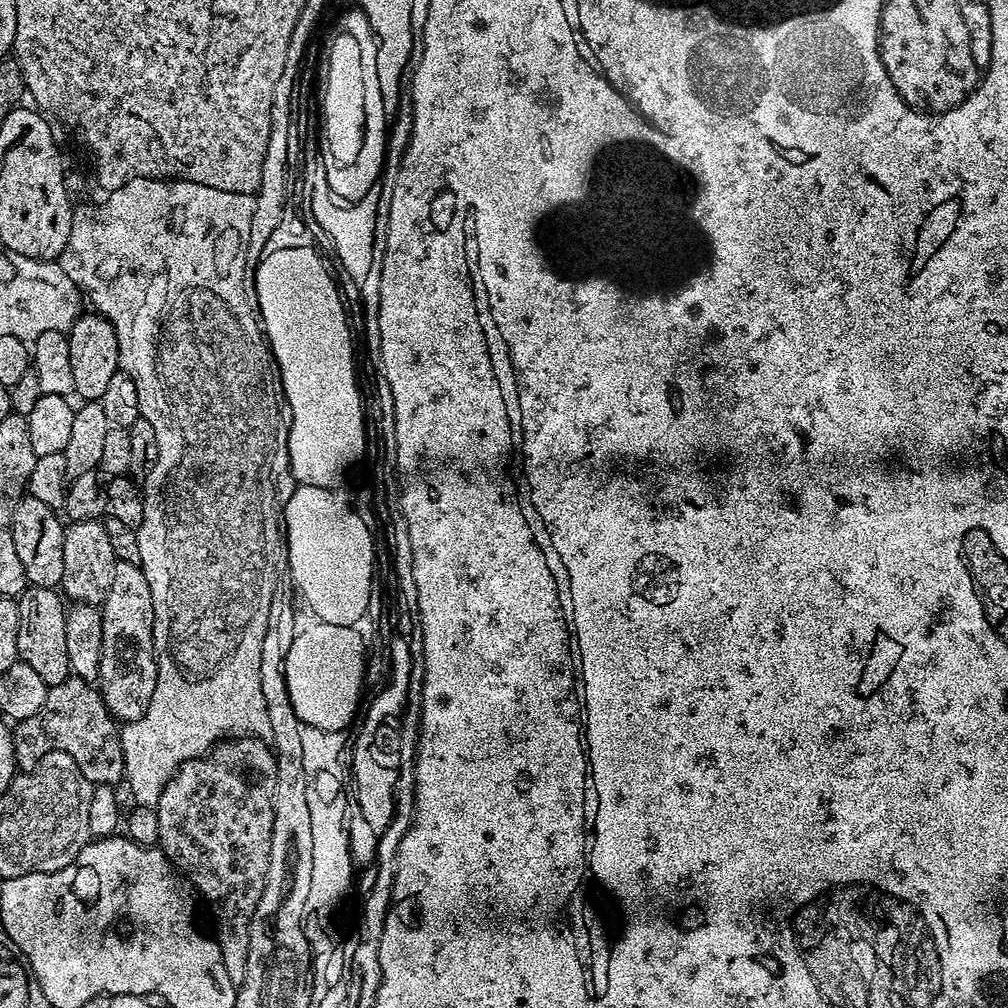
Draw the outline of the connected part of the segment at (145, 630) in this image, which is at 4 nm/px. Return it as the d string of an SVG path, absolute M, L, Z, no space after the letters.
M107 592L101 605L103 618L102 658L100 659L100 688L102 699L111 716L121 723L136 721L146 712L157 686L157 660L153 646L153 599L149 596L112 596Z

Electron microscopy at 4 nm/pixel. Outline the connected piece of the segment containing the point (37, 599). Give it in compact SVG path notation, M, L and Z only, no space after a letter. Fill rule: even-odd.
M25 588L18 597L19 663L33 668L48 685L62 683L70 676L66 658L66 600L56 588Z

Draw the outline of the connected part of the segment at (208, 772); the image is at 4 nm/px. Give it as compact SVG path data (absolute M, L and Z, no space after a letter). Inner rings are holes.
M238 736L235 738L225 738L212 749L211 752L200 756L197 760L188 760L176 775L173 776L170 783L164 787L160 795L160 801L154 805L158 818L158 834L160 835L158 847L161 852L168 855L168 861L179 868L181 873L194 885L195 891L200 892L208 899L208 904L212 907L212 912L216 915L216 932L214 939L220 948L220 961L222 966L226 966L226 974L237 986L246 978L246 962L250 949L250 936L252 920L256 917L257 908L268 884L268 867L271 865L271 840L274 834L275 812L275 792L276 792L276 755L270 747L267 739L258 736Z

